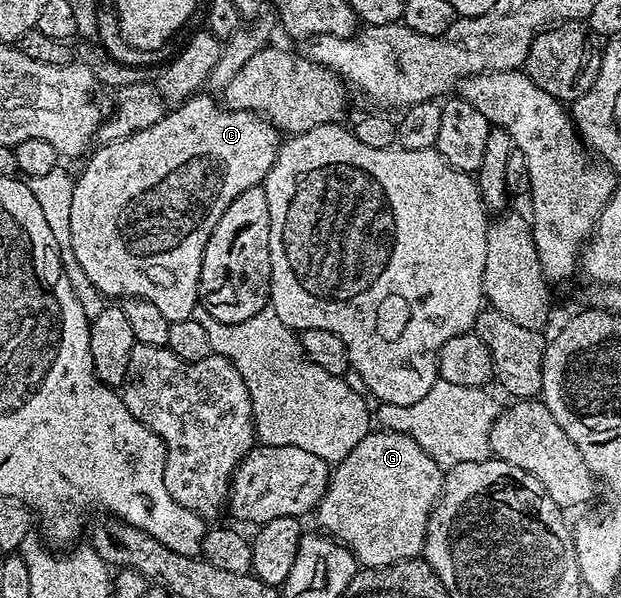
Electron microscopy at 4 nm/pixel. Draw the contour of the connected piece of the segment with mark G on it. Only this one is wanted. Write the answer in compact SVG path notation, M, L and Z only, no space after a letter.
M372 431L365 435L365 439L361 439L361 443L357 443L357 447L353 447L353 451L349 451L349 455L345 455L345 459L338 462L331 469L331 478L327 484L327 490L322 499L319 500L317 506L317 514L319 513L318 528L322 532L332 536L336 541L354 555L355 560L363 567L385 567L385 563L397 563L397 559L405 559L406 557L418 557L423 551L423 539L427 534L427 524L429 523L429 515L435 510L435 504L439 502L439 496L443 490L443 474L444 470L425 452L416 441L409 435L404 433L388 433L386 431Z

